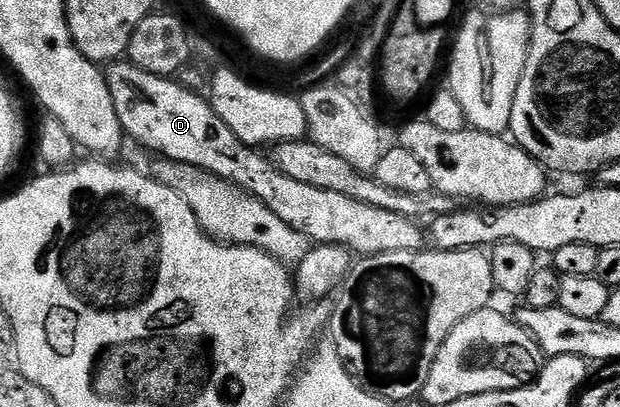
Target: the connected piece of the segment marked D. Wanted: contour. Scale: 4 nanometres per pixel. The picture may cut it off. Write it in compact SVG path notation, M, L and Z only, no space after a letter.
M129 60L110 63L105 73L117 120L130 141L132 138L149 150L156 150L168 162L180 162L232 182L261 200L261 204L265 204L277 220L285 220L289 228L301 232L312 243L345 246L359 256L424 249L425 230L419 227L416 219L361 204L361 200L341 196L341 192L313 188L313 184L300 184L293 180L293 176L277 172L266 153L246 146L225 124L225 120L217 116L204 95L202 98L194 94L179 80L153 76L153 72L145 72L145 68L137 68Z

